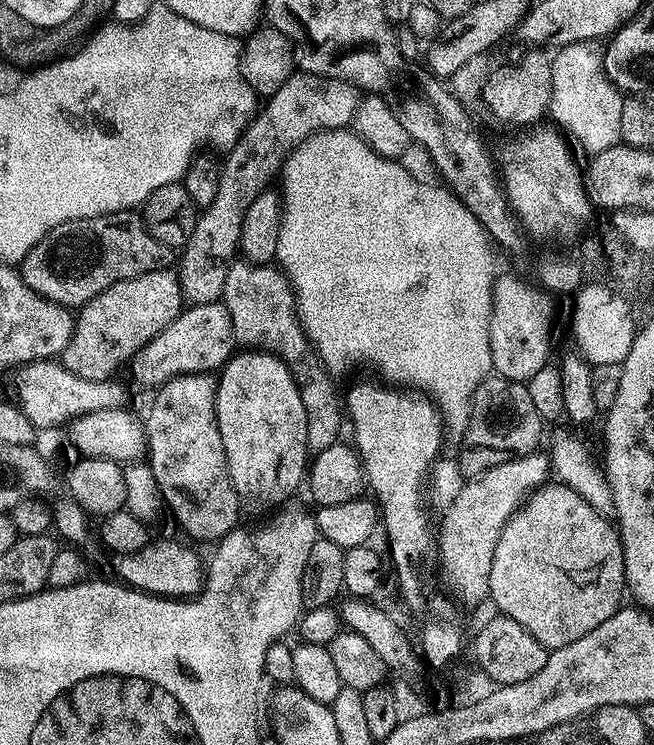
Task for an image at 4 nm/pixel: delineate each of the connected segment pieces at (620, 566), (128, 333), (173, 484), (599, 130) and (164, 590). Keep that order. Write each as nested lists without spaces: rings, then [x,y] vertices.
[[[549,482],[529,495],[526,503],[517,508],[516,513],[506,522],[506,526],[502,530],[502,538],[498,538],[498,546],[494,546],[494,562],[490,566],[488,596],[496,603],[495,611],[499,615],[508,616],[514,622],[518,622],[518,626],[522,626],[531,636],[538,638],[542,647],[551,650],[570,646],[570,642],[578,642],[578,638],[582,638],[582,634],[590,634],[590,630],[602,626],[602,622],[606,622],[606,618],[610,618],[622,607],[623,600],[620,599],[626,596],[626,585],[624,582],[624,551],[620,545],[619,531],[594,510],[590,510],[587,502],[582,502],[582,498],[578,498],[578,494],[574,494],[574,490],[570,490],[565,484],[559,482]]]
[[[175,269],[147,271],[137,278],[111,284],[79,309],[71,341],[61,352],[60,361],[79,377],[111,379],[120,364],[131,361],[183,308],[181,277]]]
[[[211,372],[186,374],[155,389],[152,405],[148,408],[148,416],[144,420],[147,432],[146,459],[152,465],[154,478],[158,478],[158,486],[163,503],[176,515],[176,520],[196,540],[213,540],[219,542],[233,528],[241,523],[240,495],[234,490],[234,482],[230,478],[230,470],[226,462],[226,450],[222,446],[222,434],[216,421],[216,385],[217,377]]]
[[[584,41],[571,44],[555,53],[552,59],[551,100],[548,103],[548,114],[550,118],[552,116],[561,131],[574,142],[576,140],[588,152],[587,155],[596,155],[620,143],[619,120],[622,119],[624,102],[623,93],[613,86],[612,80],[605,74],[603,49],[597,43]]]
[[[150,540],[133,554],[118,556],[117,577],[128,587],[137,588],[168,599],[191,599],[203,591],[206,583],[206,564],[192,548],[176,540]]]

